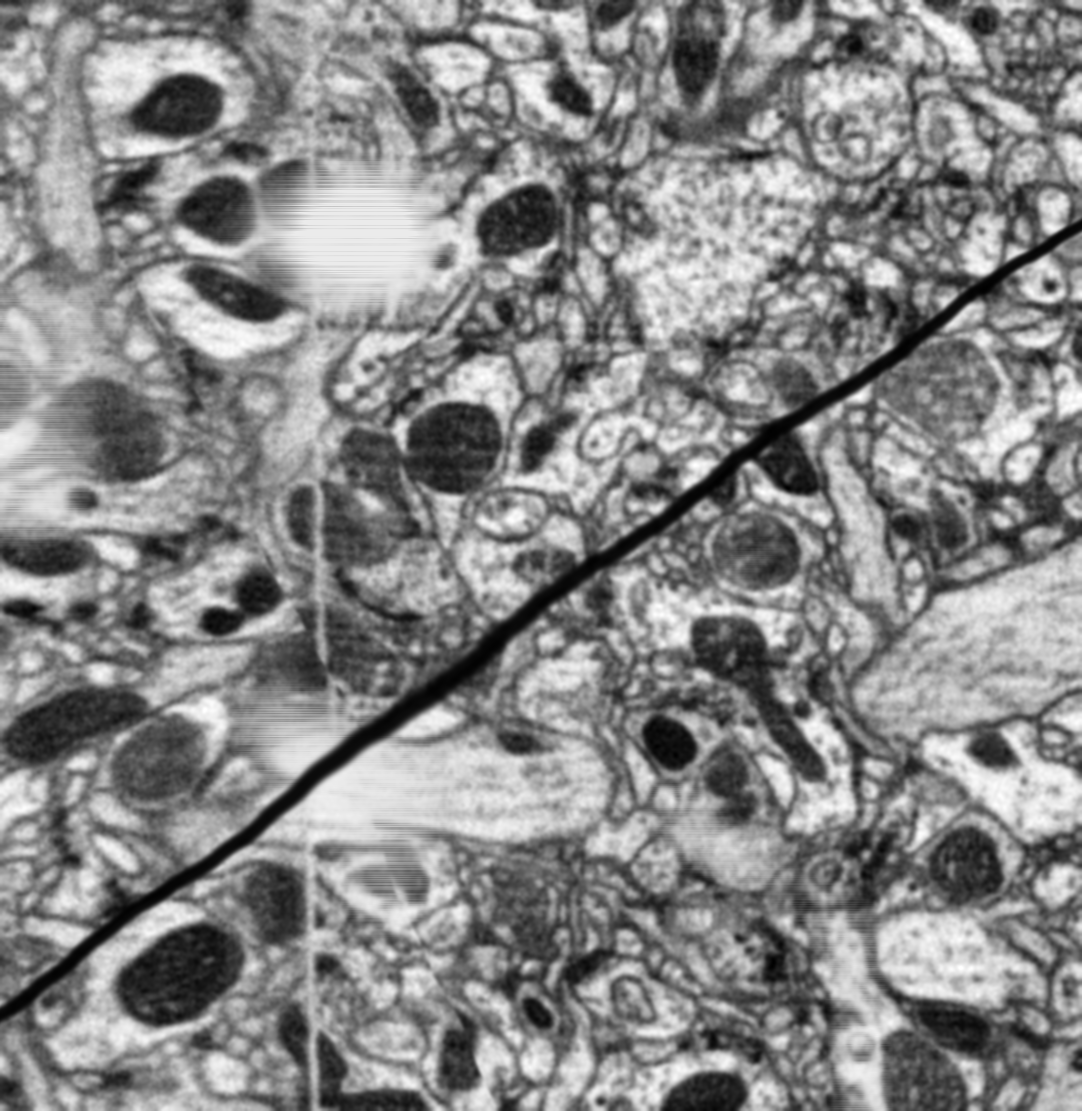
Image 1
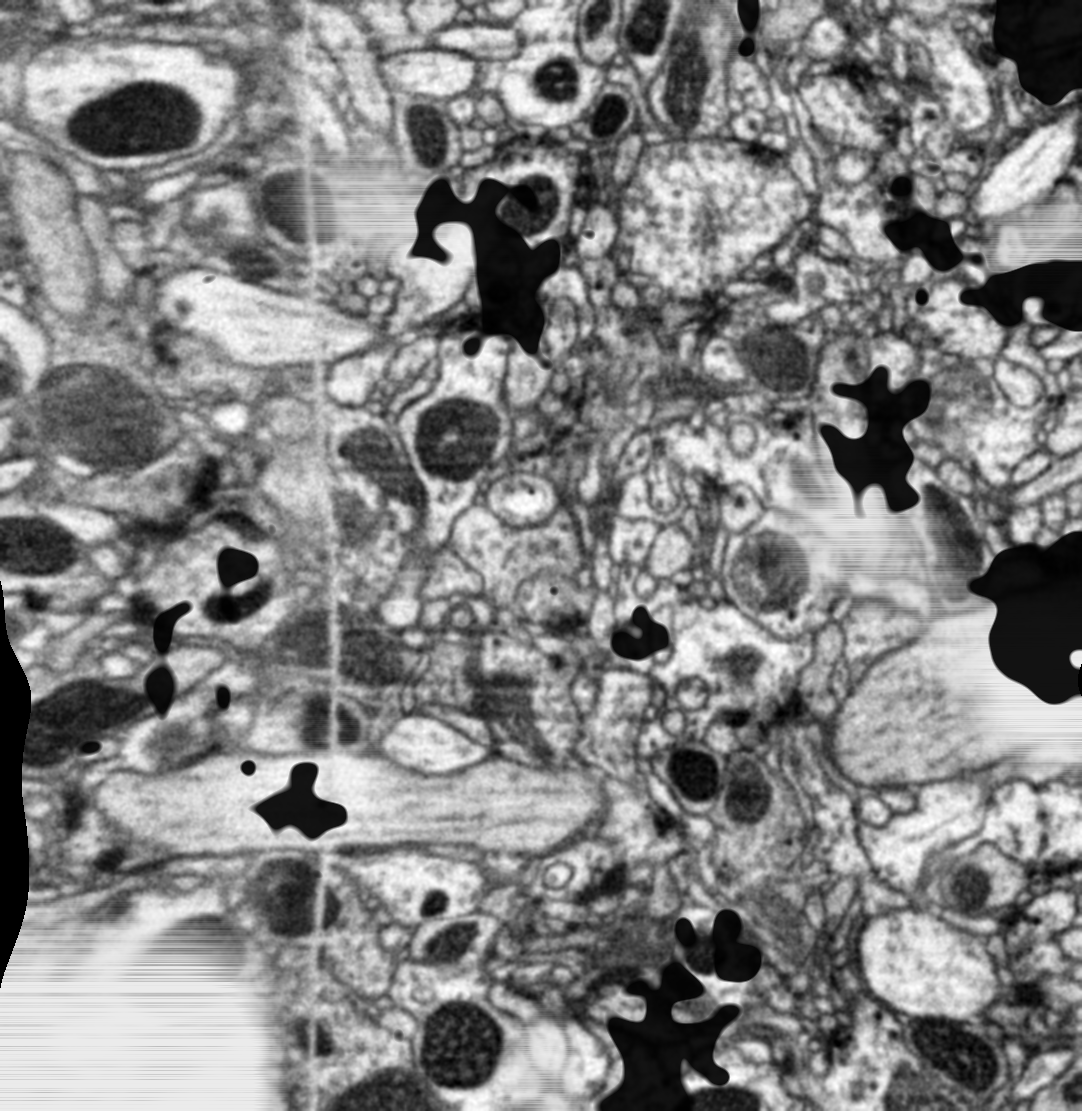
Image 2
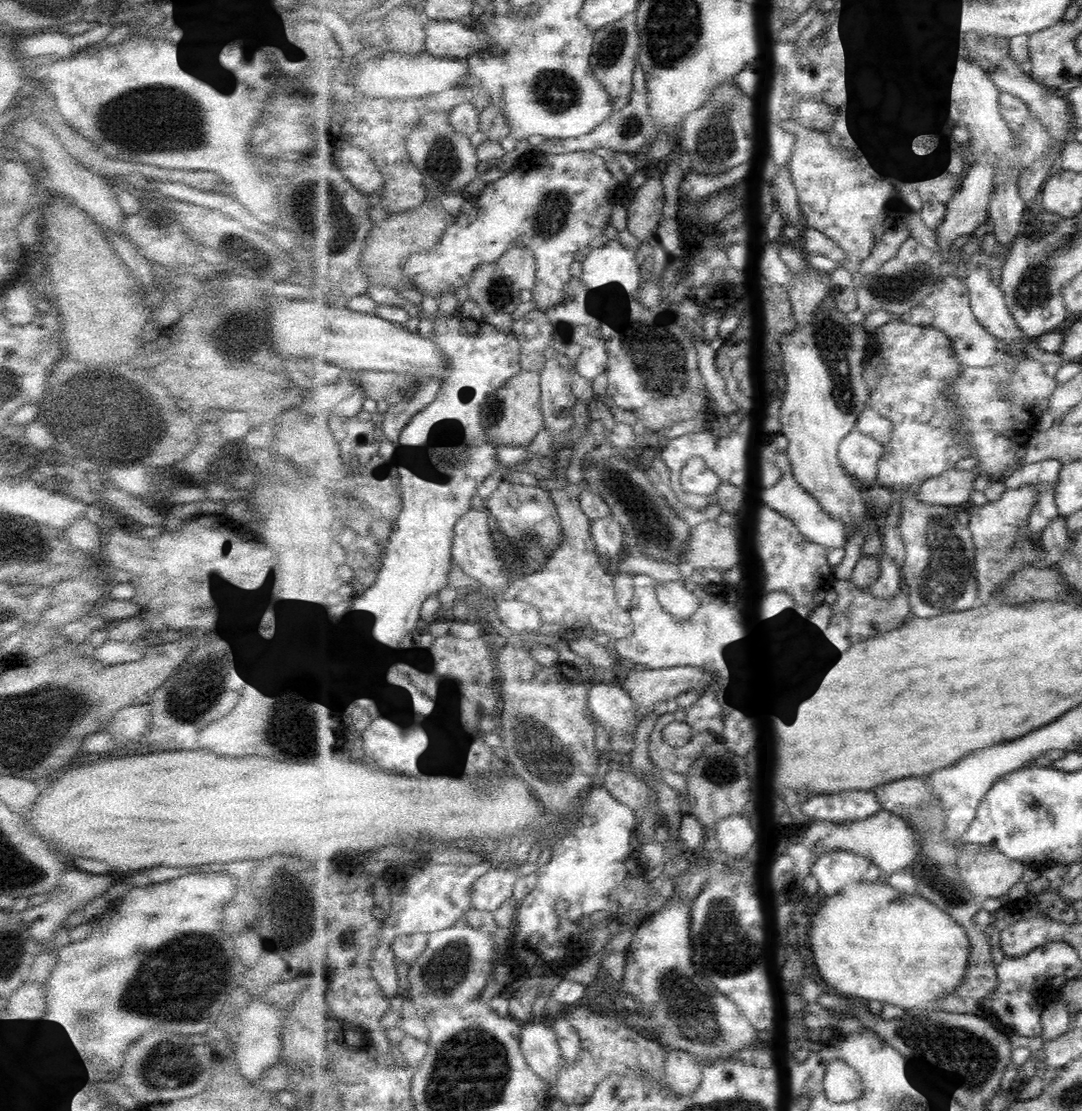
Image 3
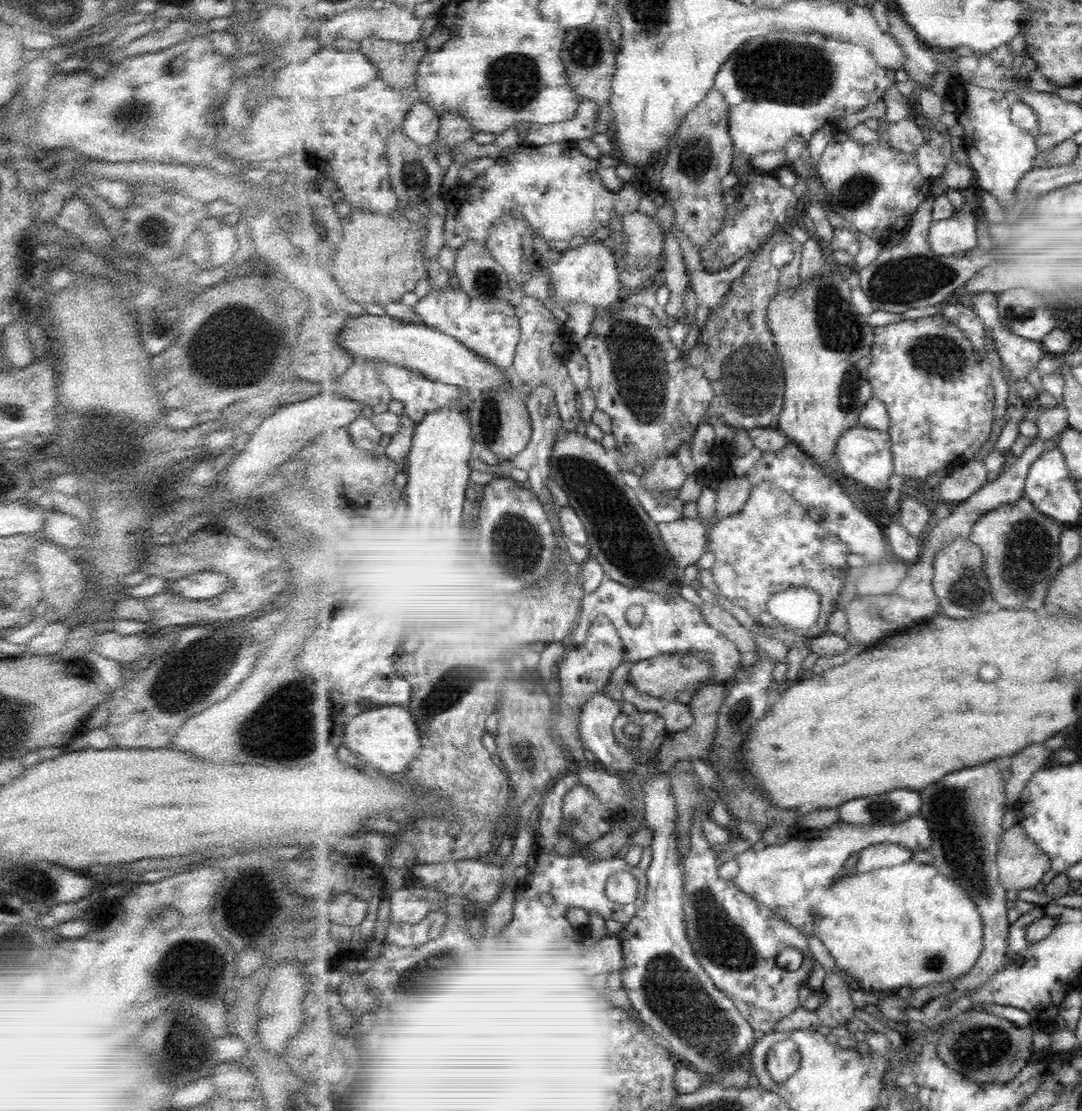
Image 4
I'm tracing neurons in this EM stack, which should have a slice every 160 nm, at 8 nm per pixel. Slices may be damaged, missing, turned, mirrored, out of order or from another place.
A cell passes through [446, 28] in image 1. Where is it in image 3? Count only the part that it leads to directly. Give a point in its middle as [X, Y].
[448, 2]

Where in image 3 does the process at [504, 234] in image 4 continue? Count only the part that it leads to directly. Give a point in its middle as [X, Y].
[518, 264]

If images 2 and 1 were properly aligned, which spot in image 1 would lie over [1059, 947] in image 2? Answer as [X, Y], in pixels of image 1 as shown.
[1064, 924]

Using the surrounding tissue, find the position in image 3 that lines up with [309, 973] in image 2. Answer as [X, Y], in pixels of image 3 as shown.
[313, 989]

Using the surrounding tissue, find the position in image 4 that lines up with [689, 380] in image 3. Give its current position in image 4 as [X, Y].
[658, 382]

